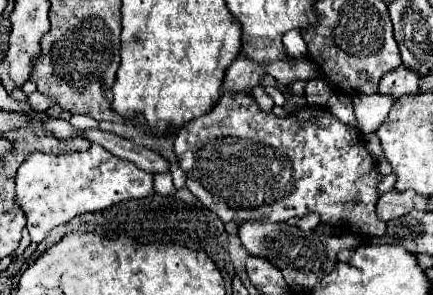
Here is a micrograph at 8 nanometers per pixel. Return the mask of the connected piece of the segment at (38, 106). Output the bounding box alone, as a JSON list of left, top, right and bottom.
[29,92,55,112]

